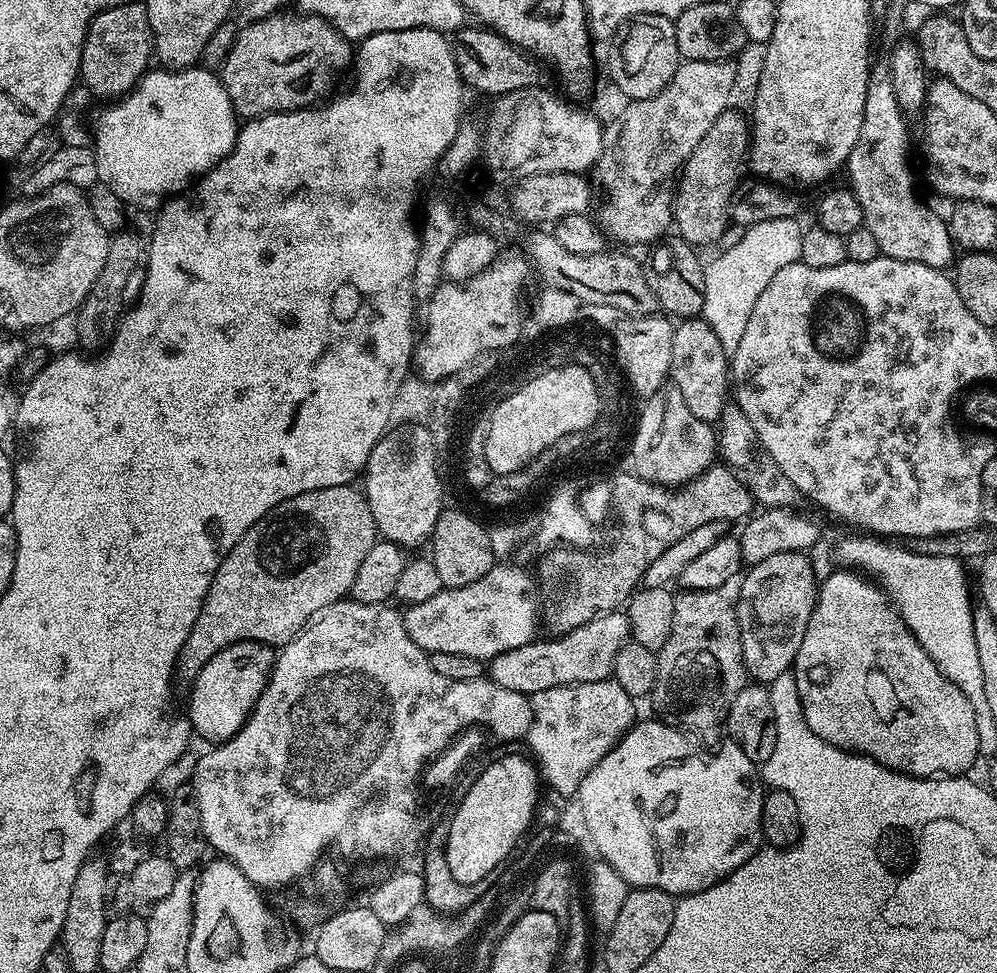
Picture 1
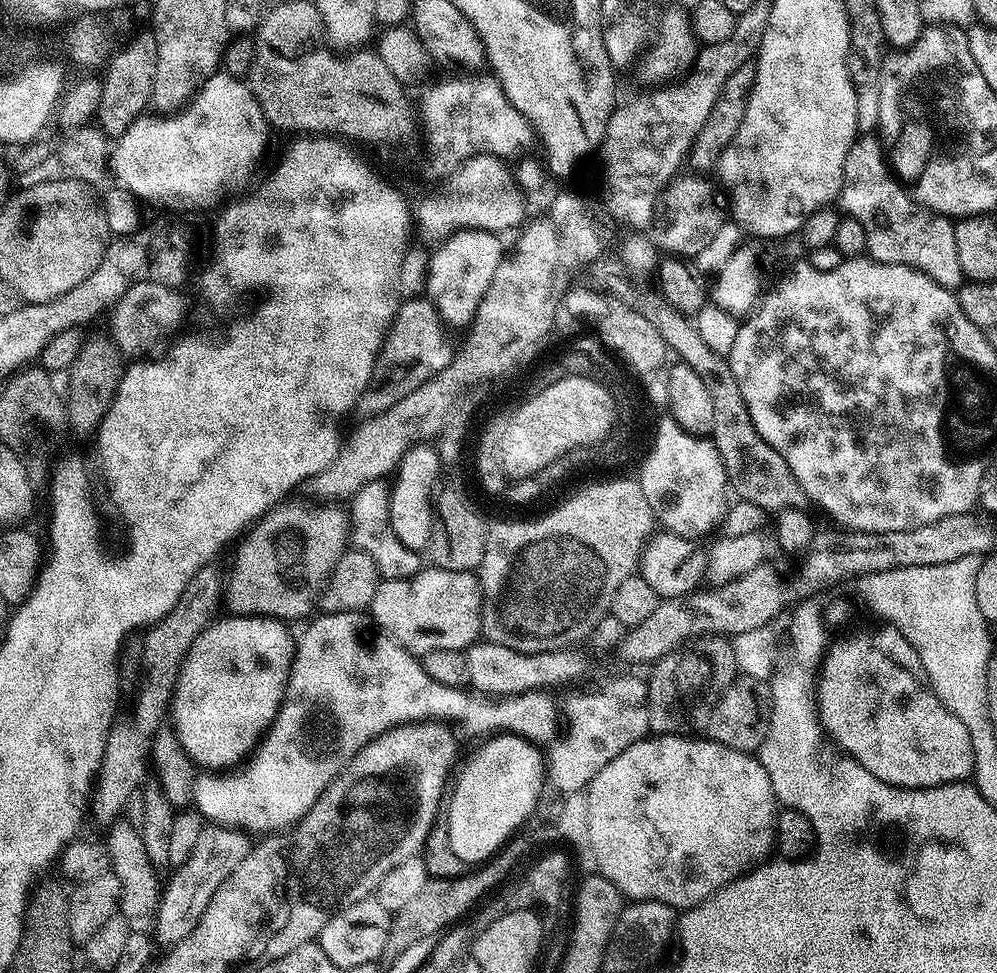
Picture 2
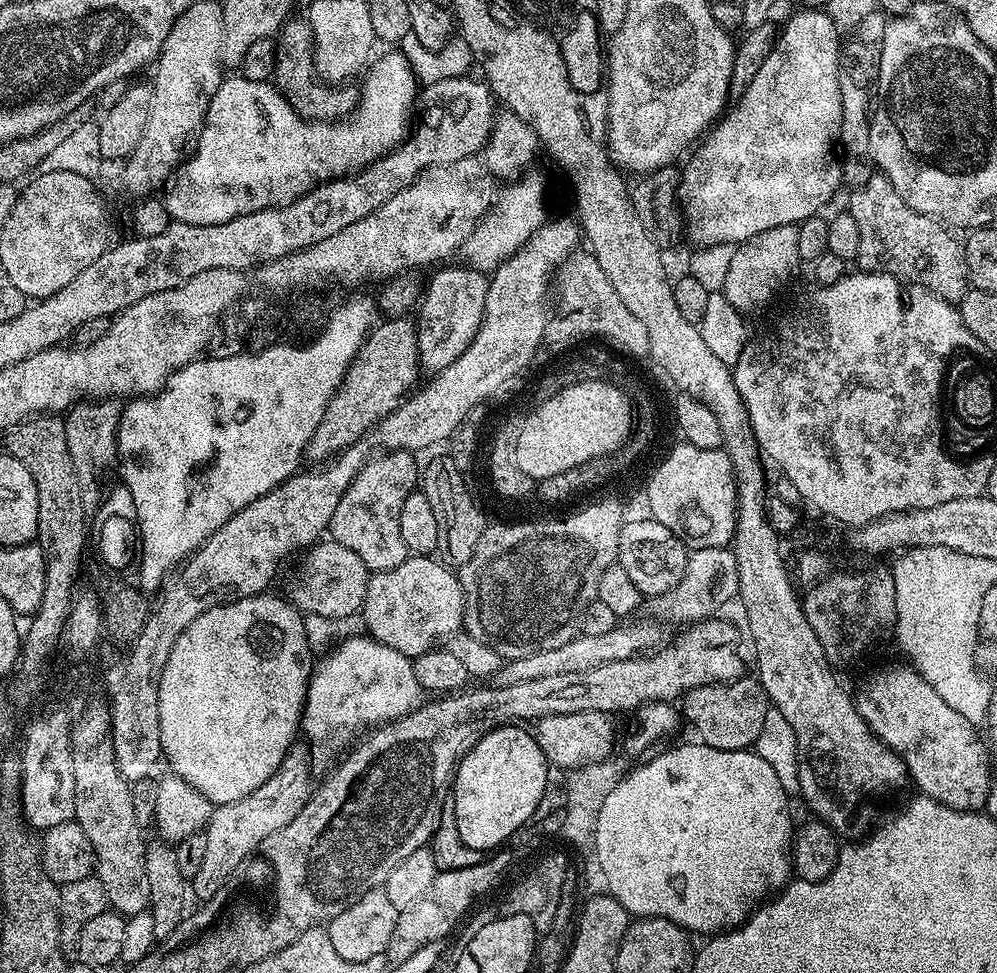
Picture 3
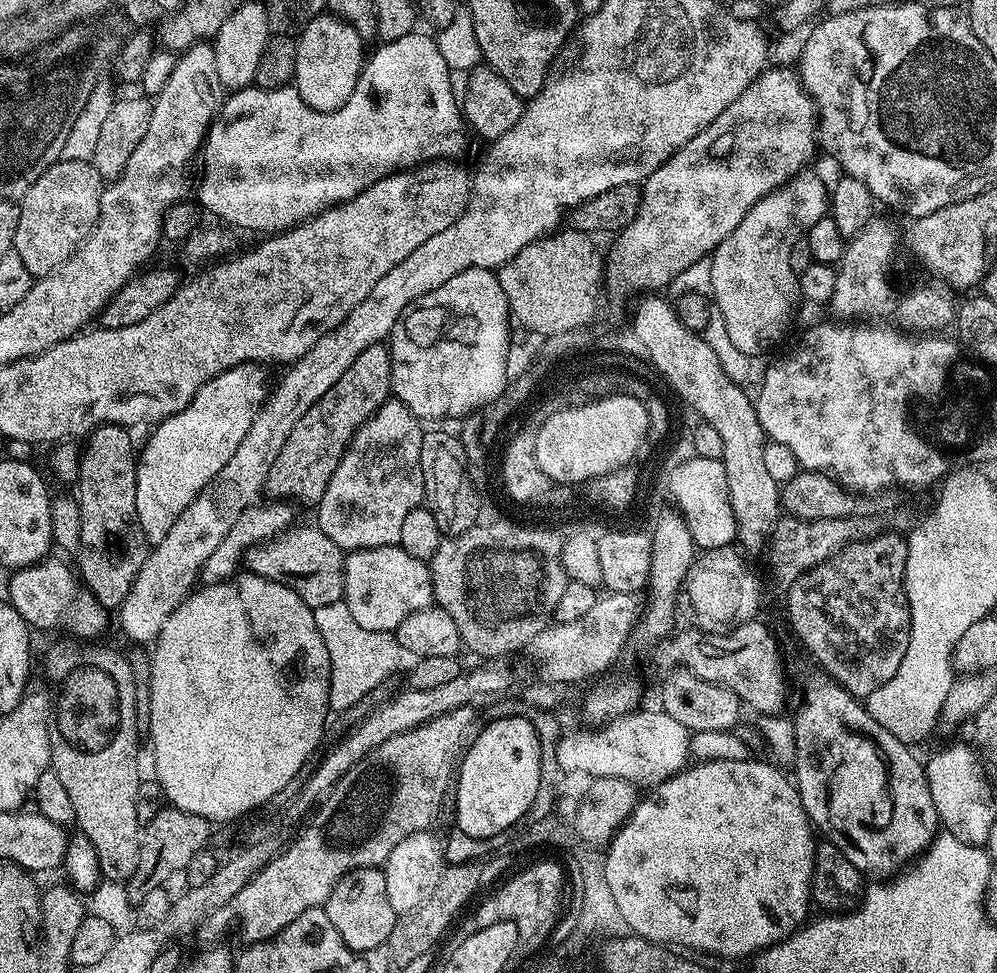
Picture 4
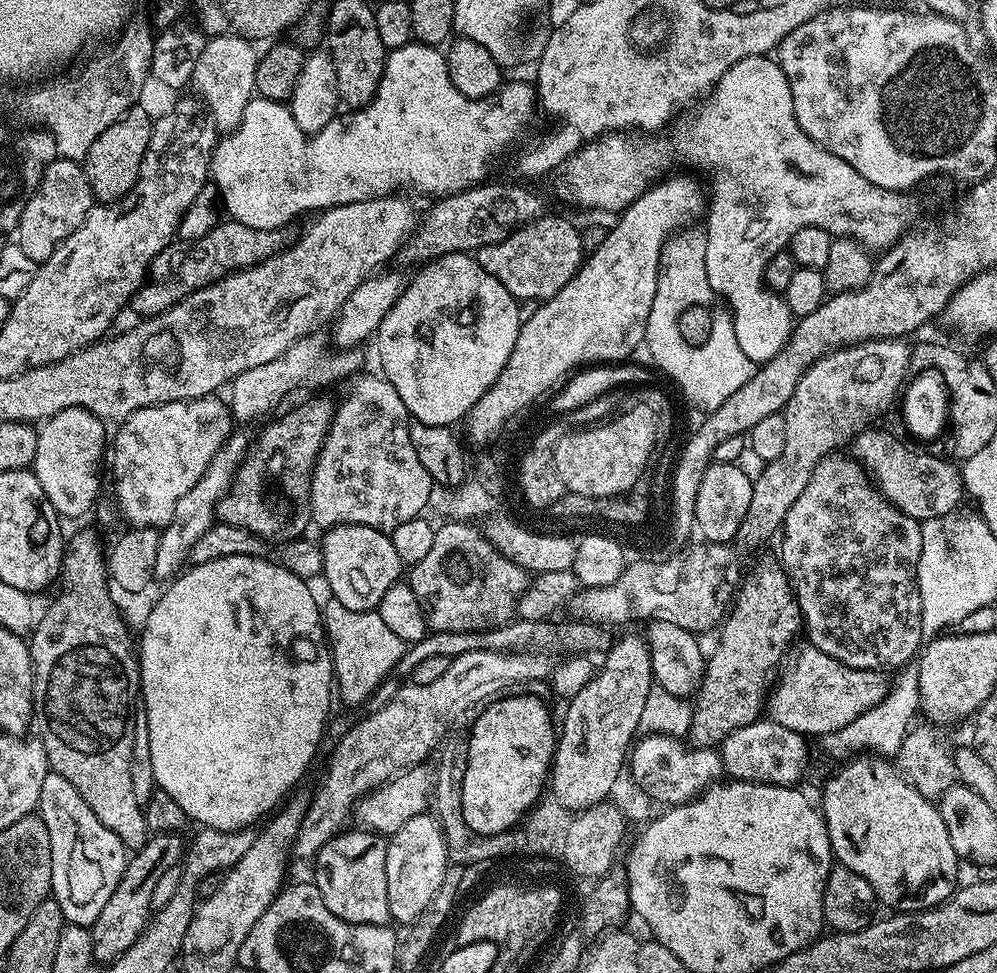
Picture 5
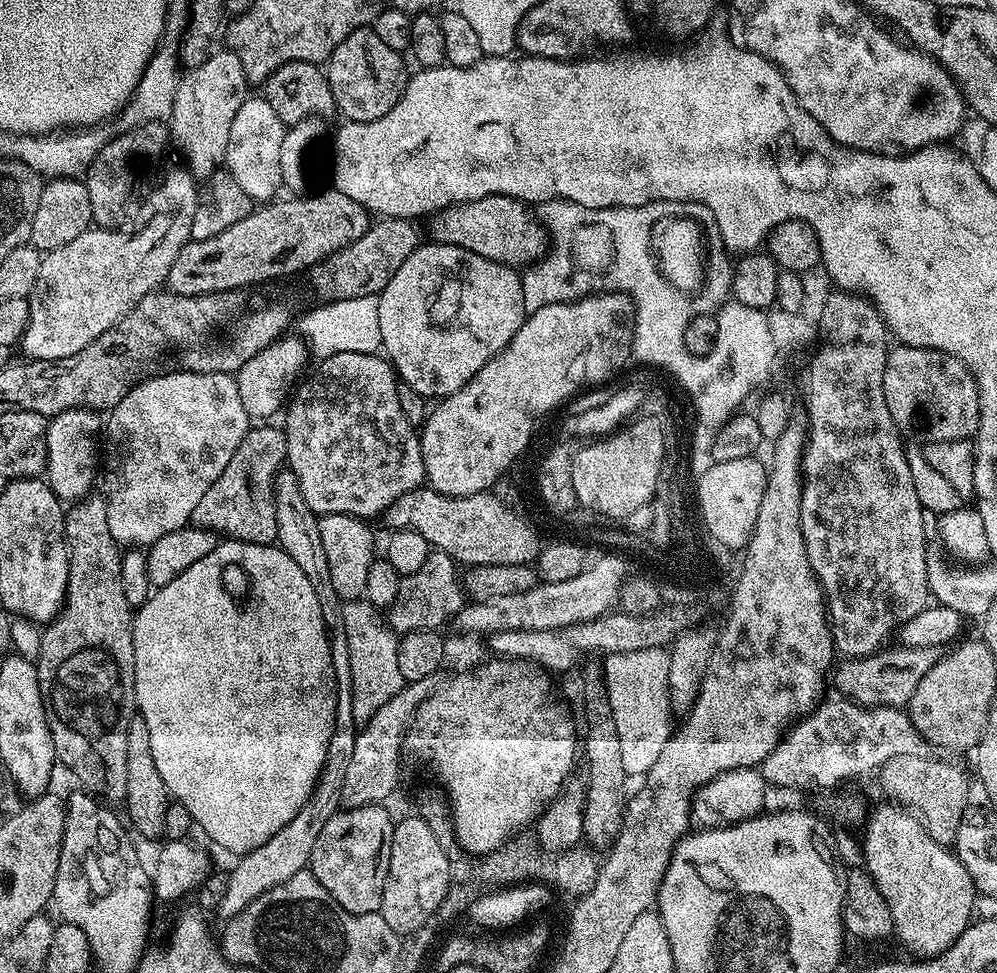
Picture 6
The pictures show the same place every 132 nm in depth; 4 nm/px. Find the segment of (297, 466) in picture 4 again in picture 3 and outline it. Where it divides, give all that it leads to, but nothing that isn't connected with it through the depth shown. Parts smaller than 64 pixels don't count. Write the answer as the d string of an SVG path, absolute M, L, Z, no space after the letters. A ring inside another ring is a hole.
M396 314L391 318L381 319L369 331L368 337L364 339L362 347L356 351L352 365L346 370L338 390L330 398L326 410L322 414L322 420L314 430L312 437L308 440L306 449L307 459L312 462L327 462L333 456L337 456L344 448L350 447L354 442L361 440L376 426L376 421L385 420L386 417L399 406L409 395L412 383L416 380L416 372L420 368L420 347L416 337L415 323L404 314Z

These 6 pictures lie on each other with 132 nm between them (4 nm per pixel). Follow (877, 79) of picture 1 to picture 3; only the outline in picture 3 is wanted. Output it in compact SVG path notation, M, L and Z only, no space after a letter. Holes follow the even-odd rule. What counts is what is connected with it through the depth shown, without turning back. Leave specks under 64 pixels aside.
M882 174L875 175L854 191L846 204L861 231L861 245L855 259L857 267L864 272L916 274L923 289L936 293L946 301L959 303L970 288L963 245L940 221L918 214L912 207L906 206Z

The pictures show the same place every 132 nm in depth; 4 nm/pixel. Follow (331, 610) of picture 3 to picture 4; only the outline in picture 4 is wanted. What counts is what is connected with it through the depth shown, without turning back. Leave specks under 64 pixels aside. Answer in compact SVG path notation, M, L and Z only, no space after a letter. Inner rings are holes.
M294 526L287 532L255 544L244 553L243 567L255 576L290 586L312 609L338 602L344 595L345 553L322 530L315 526L299 528Z

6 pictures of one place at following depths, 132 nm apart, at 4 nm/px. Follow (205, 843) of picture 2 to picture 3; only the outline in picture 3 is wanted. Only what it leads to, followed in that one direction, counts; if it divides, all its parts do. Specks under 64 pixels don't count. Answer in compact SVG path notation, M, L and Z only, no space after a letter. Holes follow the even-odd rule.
M293 746L280 769L265 784L258 786L254 794L246 794L246 798L238 798L238 802L213 807L210 822L203 831L206 858L194 878L195 895L197 892L200 898L207 898L215 894L240 865L259 849L269 834L290 826L290 822L302 814L302 806L306 806L314 791L312 764L308 761L309 749L304 748Z

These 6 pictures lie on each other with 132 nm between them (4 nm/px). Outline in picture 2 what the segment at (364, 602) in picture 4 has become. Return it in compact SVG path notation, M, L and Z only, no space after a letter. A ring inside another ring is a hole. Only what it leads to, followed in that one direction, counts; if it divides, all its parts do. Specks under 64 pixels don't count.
M435 566L421 567L420 572L411 576L409 580L381 579L378 590L374 594L370 605L370 616L381 633L391 636L392 639L399 642L410 653L423 654L430 650L467 650L473 644L477 643L482 636L482 591L480 589L480 581L475 571L455 572L454 570L442 569Z

